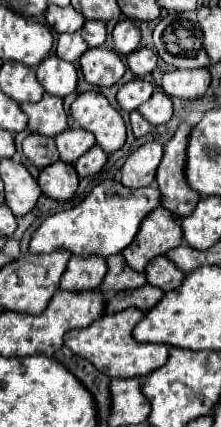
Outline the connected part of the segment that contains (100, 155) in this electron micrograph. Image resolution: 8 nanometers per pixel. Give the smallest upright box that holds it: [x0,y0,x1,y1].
[74,144,108,178]

